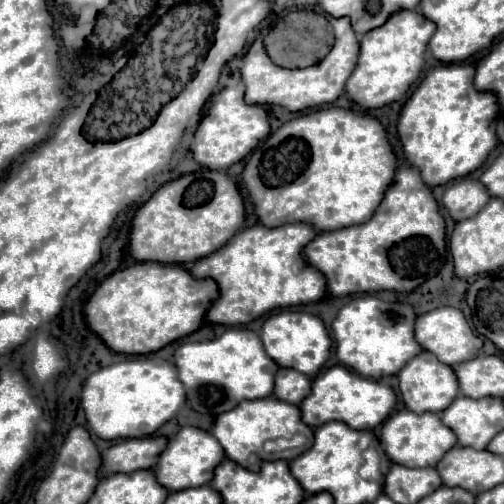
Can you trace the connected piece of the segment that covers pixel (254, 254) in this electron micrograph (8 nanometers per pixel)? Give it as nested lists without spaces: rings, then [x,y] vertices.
[[[255,224],[237,232],[221,250],[197,260],[191,276],[197,280],[211,278],[219,286],[219,298],[211,302],[207,320],[225,326],[245,326],[271,310],[321,300],[325,296],[325,276],[301,258],[303,246],[313,236],[315,230],[307,224],[285,224],[273,230]]]

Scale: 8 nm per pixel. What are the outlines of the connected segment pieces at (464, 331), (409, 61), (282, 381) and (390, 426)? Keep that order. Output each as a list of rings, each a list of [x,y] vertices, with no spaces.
[[[447,306],[421,314],[415,322],[415,338],[423,350],[435,354],[447,366],[455,366],[455,364],[473,360],[483,346],[483,340],[477,334],[473,334],[463,312],[457,308],[447,308]]]
[[[401,10],[401,14],[393,14],[393,18],[385,22],[385,26],[369,30],[369,34],[361,38],[357,66],[345,84],[347,98],[365,110],[383,108],[385,104],[399,100],[419,78],[427,42],[433,36],[433,32],[433,22],[429,22],[423,14],[415,10]]]
[[[279,368],[277,376],[275,376],[273,396],[277,400],[297,406],[297,404],[301,404],[301,398],[305,398],[305,394],[309,394],[309,386],[311,386],[311,378],[307,378],[305,374],[297,372],[297,370],[289,370],[289,368]]]
[[[401,410],[391,414],[383,422],[381,442],[391,462],[401,464],[405,468],[425,468],[425,466],[435,466],[445,456],[445,452],[457,444],[457,436],[453,434],[453,430],[443,426],[437,414],[433,412],[425,412],[417,416],[411,410]]]

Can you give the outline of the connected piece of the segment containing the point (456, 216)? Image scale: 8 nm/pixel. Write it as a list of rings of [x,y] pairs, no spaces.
[[[471,178],[453,182],[443,194],[443,206],[455,222],[475,216],[481,210],[481,206],[485,206],[485,202],[489,200],[491,196],[481,186],[481,182]]]

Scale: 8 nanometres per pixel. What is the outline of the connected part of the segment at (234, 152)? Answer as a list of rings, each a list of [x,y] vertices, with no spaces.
[[[237,84],[233,88],[223,88],[207,108],[207,114],[197,126],[193,136],[193,160],[209,170],[227,170],[231,164],[243,160],[263,138],[269,136],[267,112],[261,106],[249,106],[243,102],[245,86]]]

